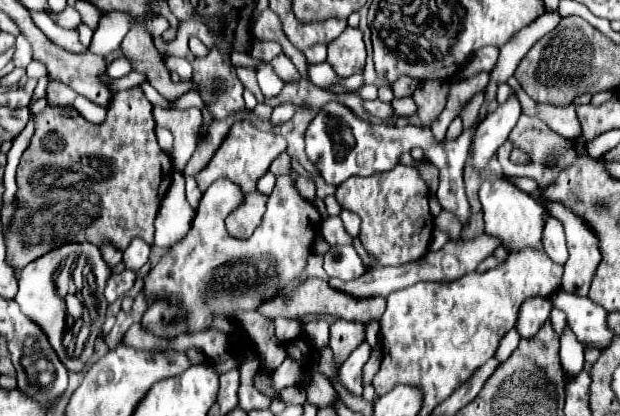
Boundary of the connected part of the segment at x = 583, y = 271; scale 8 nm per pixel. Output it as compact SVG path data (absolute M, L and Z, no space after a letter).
M551 204L549 214L563 222L567 234L569 260L563 266L565 270L561 288L577 296L587 296L591 276L595 274L595 264L599 264L599 248L597 248L599 240L595 240L591 228L587 228L583 220L579 220L579 216L567 212L563 204Z

